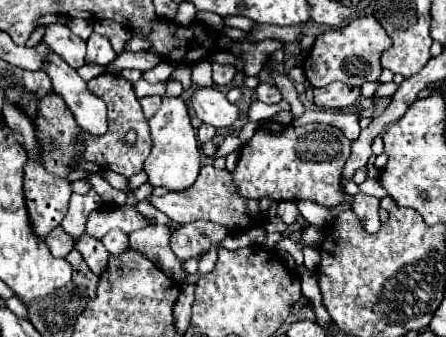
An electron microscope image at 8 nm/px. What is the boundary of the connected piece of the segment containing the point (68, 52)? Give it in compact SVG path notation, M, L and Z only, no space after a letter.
M64 23L46 25L42 41L48 43L52 47L52 51L58 53L72 69L78 69L86 63L84 61L86 43L78 35L74 35L68 25L64 25Z

